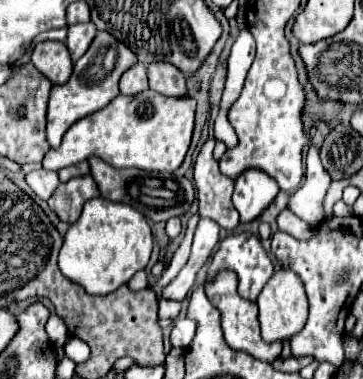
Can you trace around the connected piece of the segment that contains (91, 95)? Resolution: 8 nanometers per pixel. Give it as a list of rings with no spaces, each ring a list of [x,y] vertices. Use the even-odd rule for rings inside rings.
[[[98,31],[90,49],[84,53],[84,57],[80,57],[74,63],[74,73],[70,77],[68,83],[64,85],[54,85],[52,93],[50,93],[50,101],[48,101],[48,127],[46,127],[46,135],[50,145],[56,149],[62,141],[62,135],[72,127],[72,123],[76,123],[78,119],[92,115],[100,109],[104,109],[118,93],[118,81],[122,77],[124,71],[128,71],[134,63],[138,63],[136,53],[132,53],[132,49],[128,49],[124,43],[116,41],[110,33]],[[106,53],[114,53],[116,59],[110,65],[110,61],[106,61]]]

